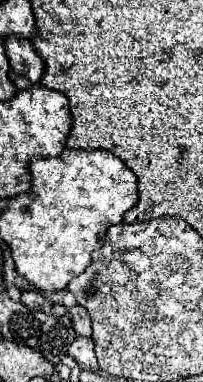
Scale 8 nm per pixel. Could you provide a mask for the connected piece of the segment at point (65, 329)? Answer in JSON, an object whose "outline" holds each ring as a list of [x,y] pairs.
{"outline":[[[42,311],[34,313],[40,321],[40,353],[54,365],[62,361],[68,347],[76,339],[76,333],[70,325],[68,313],[64,317],[50,317]]]}

